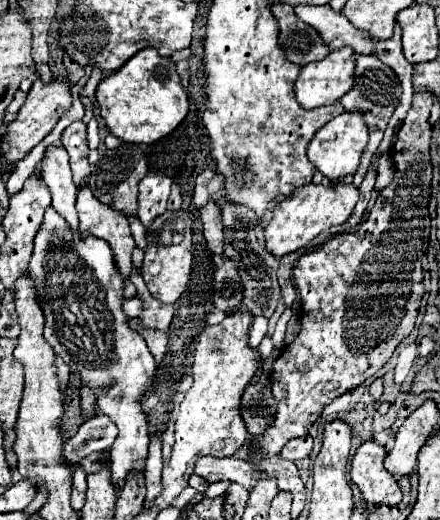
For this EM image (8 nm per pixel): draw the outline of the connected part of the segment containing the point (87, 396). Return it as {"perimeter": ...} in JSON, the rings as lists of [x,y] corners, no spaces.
{"perimeter":[[[86,383],[80,385],[80,409],[82,409],[84,421],[88,421],[96,415],[96,393]]]}

